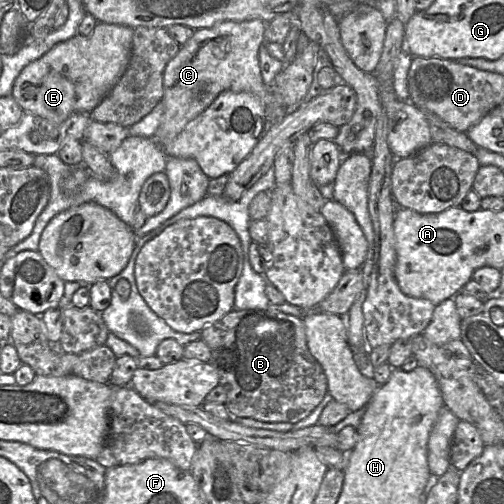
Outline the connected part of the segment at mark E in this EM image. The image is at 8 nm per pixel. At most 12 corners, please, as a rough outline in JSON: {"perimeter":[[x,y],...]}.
{"perimeter":[[97,22],[27,65],[11,96],[54,124],[89,115],[134,29]]}

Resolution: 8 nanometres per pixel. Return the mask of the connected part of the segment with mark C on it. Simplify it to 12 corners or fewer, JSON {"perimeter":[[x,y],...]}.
{"perimeter":[[266,22],[194,30],[164,70],[154,136],[174,139],[225,90],[266,110]]}

